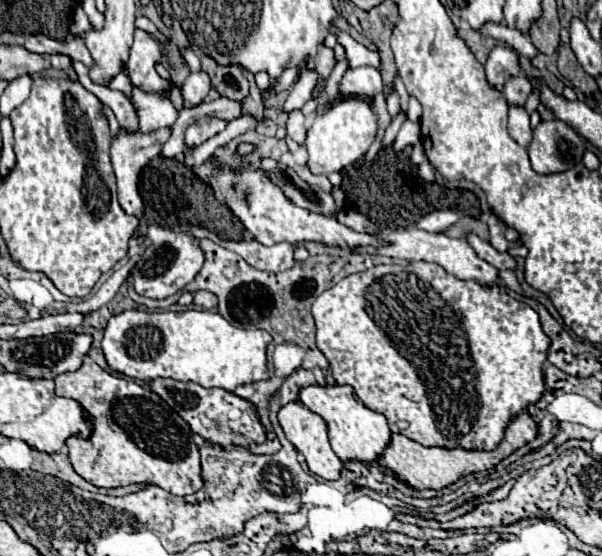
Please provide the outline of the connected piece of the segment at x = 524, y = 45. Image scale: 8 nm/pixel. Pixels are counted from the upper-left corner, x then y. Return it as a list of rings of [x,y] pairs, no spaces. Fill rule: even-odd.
[[[488,22],[482,26],[478,32],[483,36],[489,36],[500,40],[500,42],[506,42],[508,46],[516,48],[516,50],[518,50],[522,56],[526,56],[526,58],[532,58],[532,56],[538,54],[538,50],[532,46],[532,42],[530,42],[530,38],[528,38],[526,34],[522,34],[522,32],[514,30],[514,28],[508,28],[508,26],[504,26],[504,24]]]

